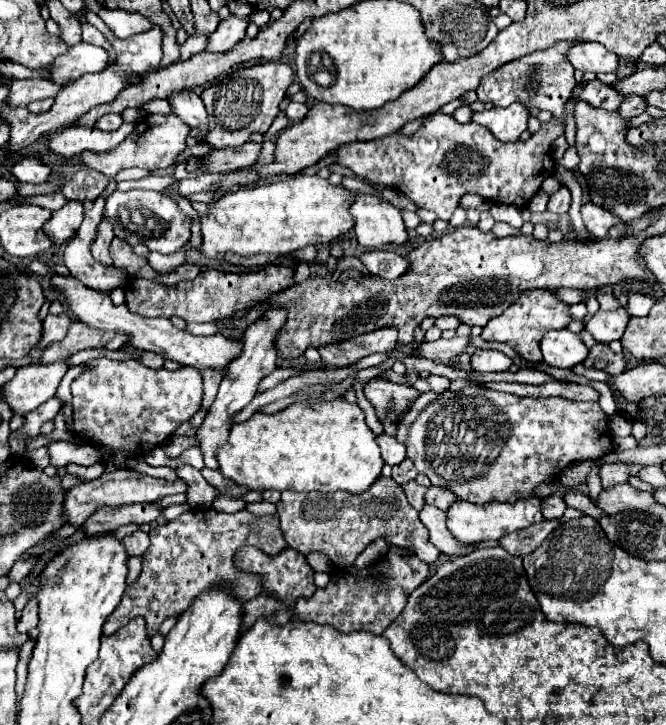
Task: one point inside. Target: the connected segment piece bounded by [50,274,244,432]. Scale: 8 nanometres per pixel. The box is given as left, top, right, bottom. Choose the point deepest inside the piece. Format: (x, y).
(211, 355)

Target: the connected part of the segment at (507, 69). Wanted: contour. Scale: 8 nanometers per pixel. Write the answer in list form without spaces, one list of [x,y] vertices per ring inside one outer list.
[[[562,40],[560,44],[554,44],[548,50],[538,50],[532,52],[528,56],[522,56],[518,60],[512,60],[500,68],[496,68],[494,72],[490,72],[488,76],[482,78],[480,86],[472,92],[466,92],[462,96],[462,100],[466,100],[468,104],[480,100],[484,104],[492,104],[492,106],[510,106],[514,100],[526,104],[526,108],[538,108],[538,110],[548,110],[556,116],[558,120],[564,121],[564,110],[566,100],[572,96],[572,88],[576,86],[577,81],[574,80],[574,72],[572,72],[572,64],[568,64],[566,60],[566,52],[568,48],[572,48],[572,44],[580,44],[578,40]]]

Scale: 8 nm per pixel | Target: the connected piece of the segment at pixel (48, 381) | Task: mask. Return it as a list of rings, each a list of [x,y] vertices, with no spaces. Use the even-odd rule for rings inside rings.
[[[68,360],[50,364],[30,364],[16,370],[16,376],[4,386],[4,396],[14,414],[28,414],[56,394],[60,380],[70,368]]]

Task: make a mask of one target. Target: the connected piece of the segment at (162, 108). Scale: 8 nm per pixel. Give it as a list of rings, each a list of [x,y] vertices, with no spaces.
[[[152,100],[148,104],[142,104],[140,108],[150,112],[150,114],[172,114],[172,108],[168,106],[166,100]]]

